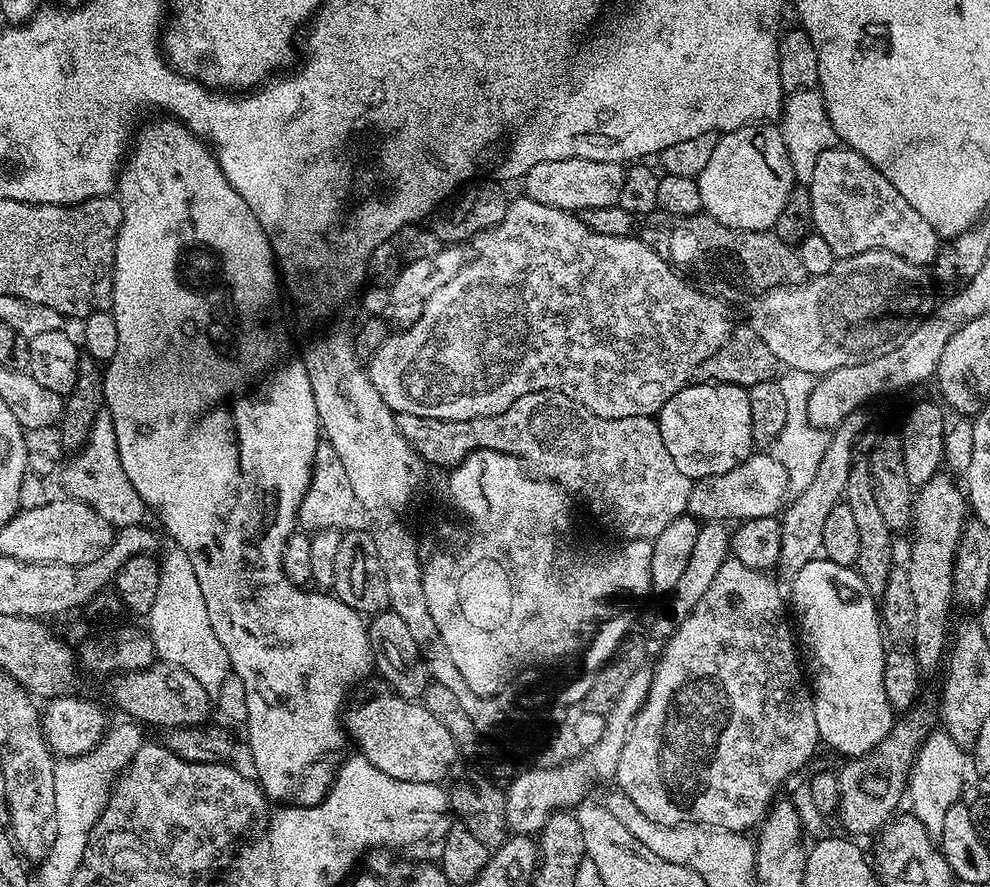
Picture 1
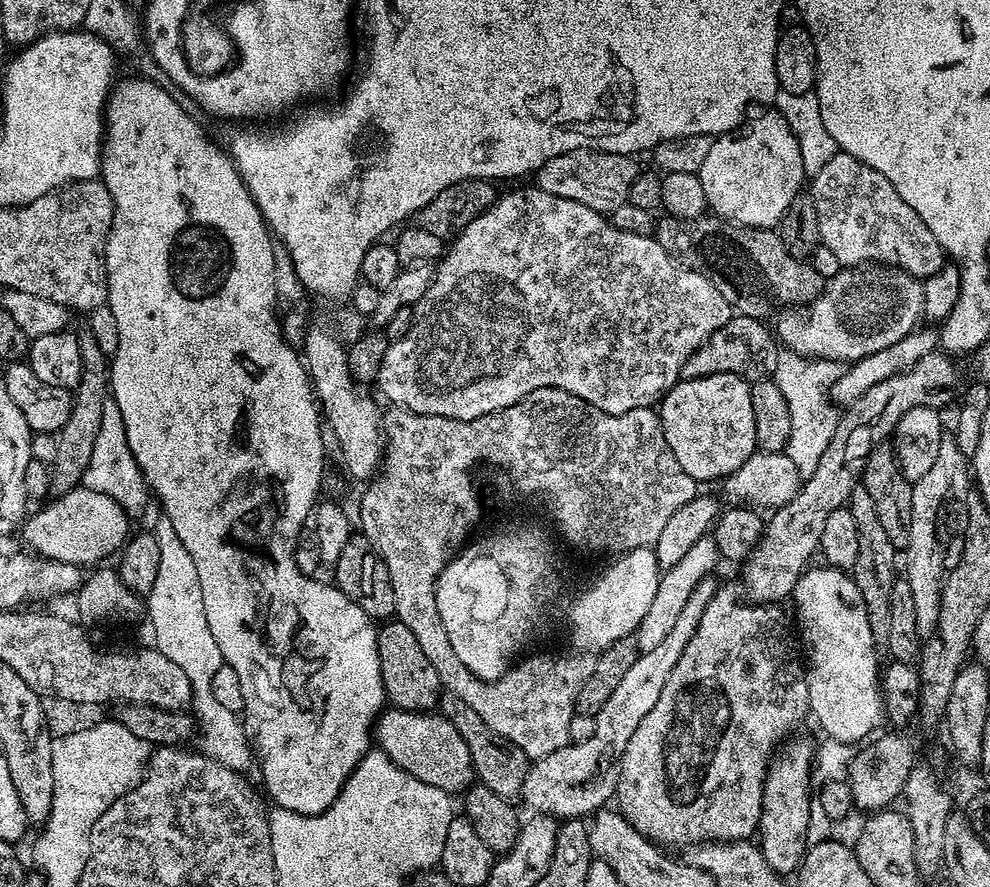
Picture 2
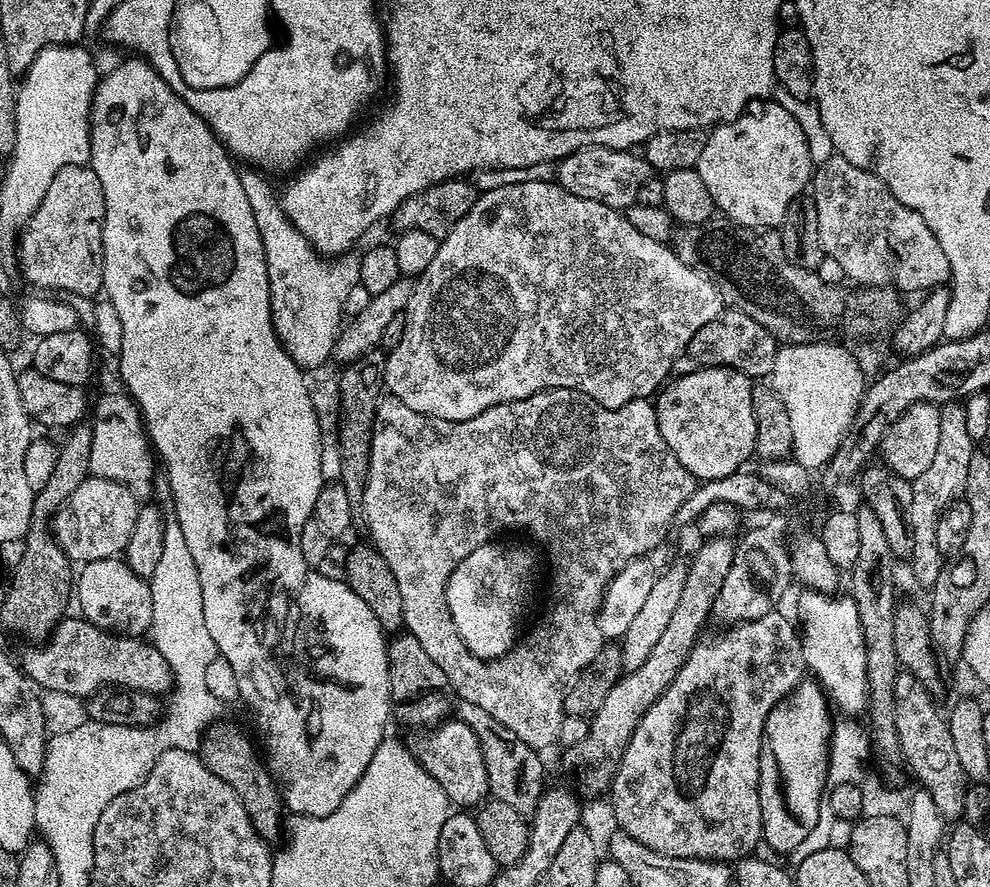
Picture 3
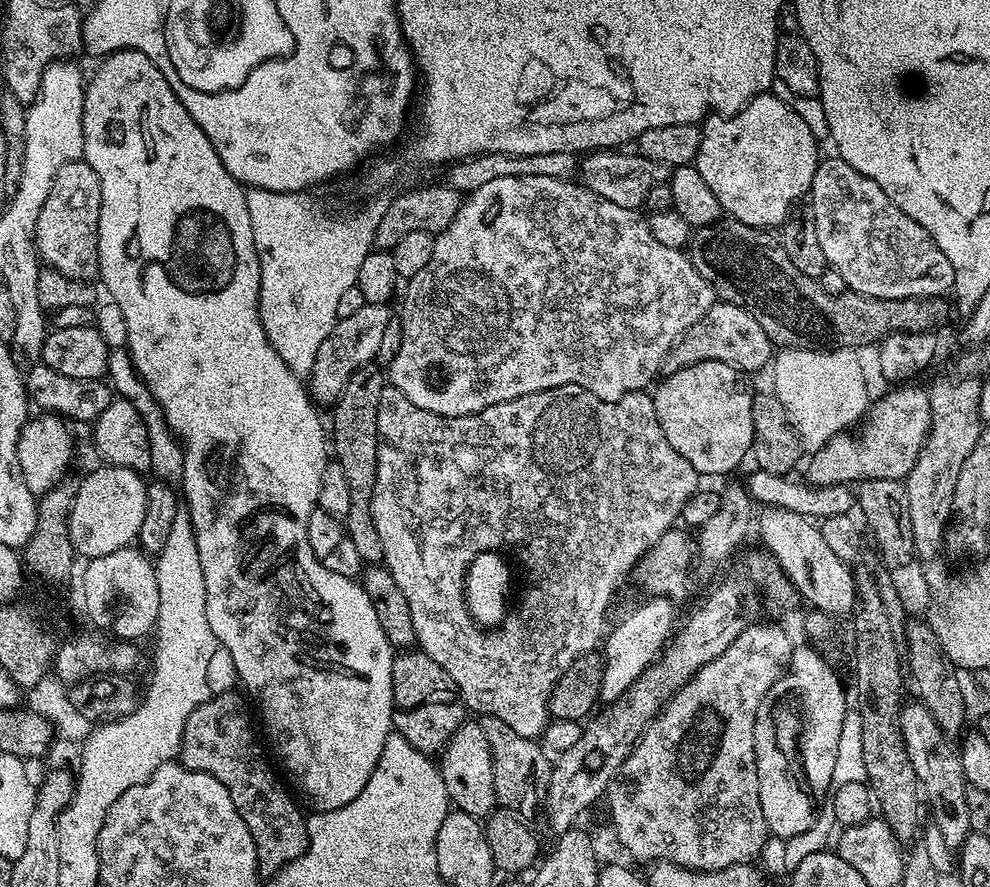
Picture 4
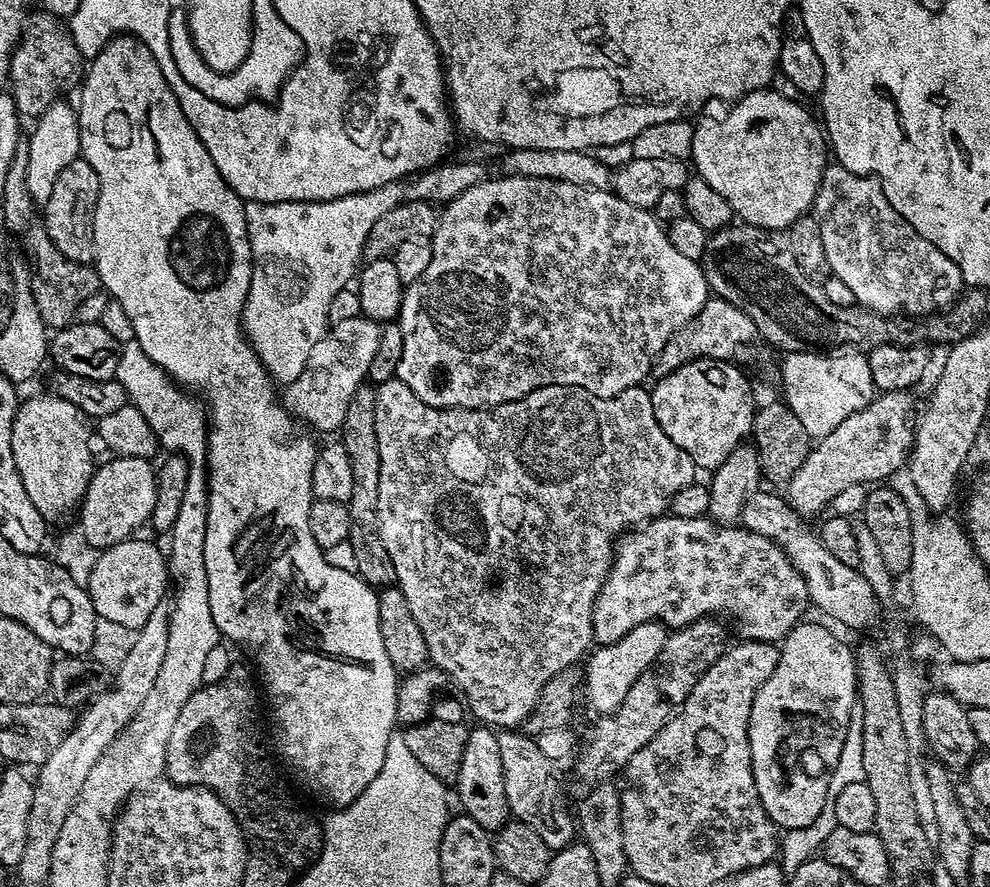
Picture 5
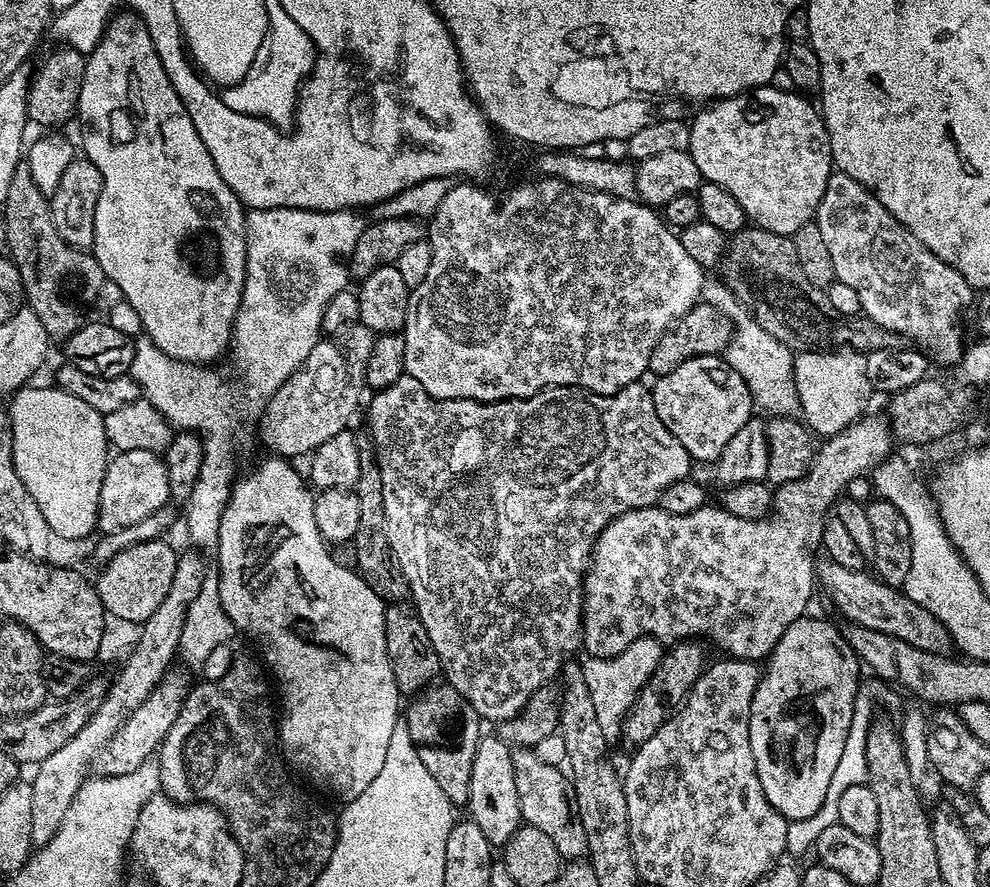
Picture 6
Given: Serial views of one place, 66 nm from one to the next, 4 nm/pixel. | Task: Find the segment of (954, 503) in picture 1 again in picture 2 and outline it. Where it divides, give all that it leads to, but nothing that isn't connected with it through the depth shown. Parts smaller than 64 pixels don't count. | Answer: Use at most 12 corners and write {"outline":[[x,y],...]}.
{"outline":[[952,434],[912,486],[902,576],[921,638],[936,635],[944,552],[940,507],[969,495],[970,460]]}

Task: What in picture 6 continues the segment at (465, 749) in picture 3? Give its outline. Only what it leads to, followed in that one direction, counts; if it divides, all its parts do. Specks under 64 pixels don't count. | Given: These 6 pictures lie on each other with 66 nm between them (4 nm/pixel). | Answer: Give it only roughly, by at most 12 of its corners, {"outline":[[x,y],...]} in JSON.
{"outline":[[481,735],[466,811],[493,846],[522,827],[512,753]]}

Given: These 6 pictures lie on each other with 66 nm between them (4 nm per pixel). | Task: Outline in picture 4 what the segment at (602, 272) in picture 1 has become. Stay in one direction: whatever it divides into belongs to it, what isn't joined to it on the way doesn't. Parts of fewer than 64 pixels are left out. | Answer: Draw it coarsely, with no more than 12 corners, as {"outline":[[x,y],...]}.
{"outline":[[494,178],[391,387],[470,416],[651,385],[714,303],[639,211]]}

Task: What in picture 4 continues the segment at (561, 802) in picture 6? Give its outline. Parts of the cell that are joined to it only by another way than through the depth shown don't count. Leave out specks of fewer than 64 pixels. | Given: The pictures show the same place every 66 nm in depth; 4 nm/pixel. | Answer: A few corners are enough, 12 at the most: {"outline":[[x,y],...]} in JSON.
{"outline":[[481,715],[497,805],[528,814],[552,775],[545,749]]}

